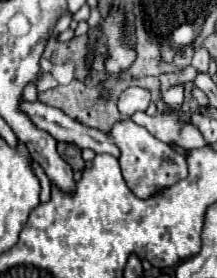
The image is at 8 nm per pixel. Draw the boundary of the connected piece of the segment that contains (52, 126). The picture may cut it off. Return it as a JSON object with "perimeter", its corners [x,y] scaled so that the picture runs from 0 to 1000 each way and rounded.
{"perimeter":[[[101,363],[101,399],[138,414],[138,428],[203,471],[221,471],[267,514],[350,522],[359,536],[415,529],[433,550],[507,550],[544,565],[544,529],[507,493],[488,493],[470,471],[396,457],[341,428],[323,428],[295,399],[221,385],[184,363],[120,371]]]}

